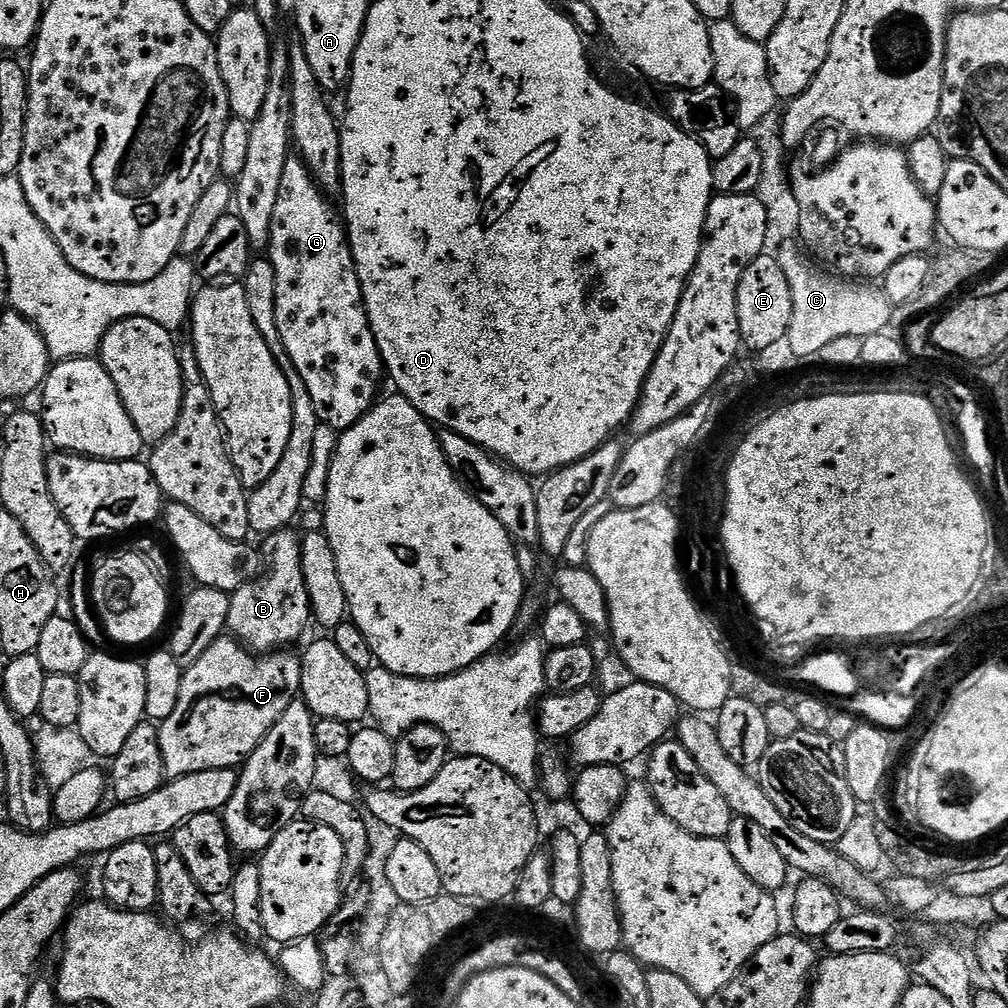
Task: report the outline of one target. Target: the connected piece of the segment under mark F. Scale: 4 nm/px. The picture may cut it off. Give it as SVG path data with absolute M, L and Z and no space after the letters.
M235 638L215 640L198 662L184 669L178 706L159 725L165 773L175 778L213 766L243 765L286 706L297 699L301 682L300 656L292 650L255 656Z

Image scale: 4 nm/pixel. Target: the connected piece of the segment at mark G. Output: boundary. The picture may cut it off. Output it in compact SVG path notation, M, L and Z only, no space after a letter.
M290 158L286 162L286 170L282 170L282 186L278 186L278 202L274 206L274 218L270 226L270 238L266 249L267 259L272 261L274 274L276 275L276 321L278 322L278 334L282 334L282 346L286 346L286 354L290 354L290 362L294 362L294 370L306 382L306 390L310 394L310 402L314 402L316 419L321 424L329 424L331 428L343 430L349 428L354 422L358 422L368 413L369 408L377 403L376 383L380 376L385 375L384 362L380 359L380 351L376 345L376 339L372 333L372 327L368 321L368 315L364 309L364 295L360 289L360 279L356 273L356 264L352 260L352 249L348 247L348 237L345 225L341 217L332 209L332 204L328 200L316 180L308 173L307 166L299 158Z

